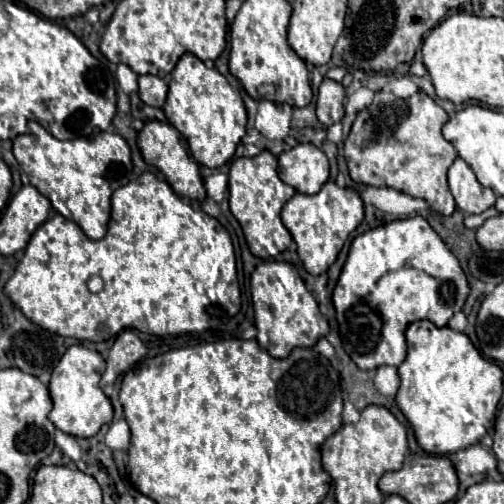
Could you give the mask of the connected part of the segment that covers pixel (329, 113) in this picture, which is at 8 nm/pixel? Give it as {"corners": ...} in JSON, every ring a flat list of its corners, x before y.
{"corners":[[324,79,318,91,316,101,316,117,324,127,338,123,344,117,344,87,336,81]]}

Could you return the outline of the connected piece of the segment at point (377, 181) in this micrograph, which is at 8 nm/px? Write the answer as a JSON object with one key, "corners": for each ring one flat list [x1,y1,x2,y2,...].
{"corners":[[378,91,372,105,358,113,358,117,352,125,352,131,344,143,344,155,346,155,350,177,362,185,392,187,392,189,408,193,412,197,422,197,434,211,438,211,442,215,452,215,456,205,452,201,452,193,446,183,446,171,454,163,458,153,452,147,452,143,448,143,442,137,442,125,446,121,448,121,448,113,440,105,436,105,424,91,418,91,416,95,412,95,408,99,400,99,392,93]]}

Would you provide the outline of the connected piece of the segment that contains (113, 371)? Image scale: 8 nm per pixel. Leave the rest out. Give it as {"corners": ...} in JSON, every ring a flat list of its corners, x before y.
{"corners":[[132,329,122,331,122,333,116,337,116,341,114,341,114,345,112,345,112,349,110,349,110,355,108,355,108,359,106,359,108,367,106,367,104,375,102,375,100,385,106,387,106,385,114,383,124,371,128,371,128,369,130,369,134,363,138,363,144,355,146,355,146,347,144,347,144,343,140,341,140,337,138,337]]}

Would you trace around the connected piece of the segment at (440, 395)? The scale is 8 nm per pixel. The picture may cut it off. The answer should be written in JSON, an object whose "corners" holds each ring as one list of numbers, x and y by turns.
{"corners":[[430,321,410,323,406,329,406,343,408,355,398,367,400,387,396,393,396,405,412,425,418,445,432,455,456,453,460,449,476,445,494,423,502,395,502,369,494,361,482,357,464,333,452,331,450,327,438,329]]}

